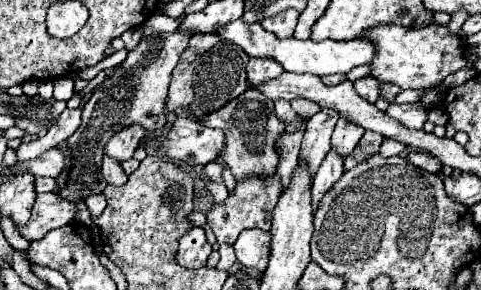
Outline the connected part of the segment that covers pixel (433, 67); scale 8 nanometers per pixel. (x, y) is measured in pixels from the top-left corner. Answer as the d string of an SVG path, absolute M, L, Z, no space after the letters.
M400 25L390 27L374 27L370 35L364 35L378 43L378 57L372 63L372 77L380 81L398 83L402 89L418 89L418 87L434 87L440 85L448 75L464 69L464 45L462 41L448 31L444 25L430 25L426 29L408 29Z

